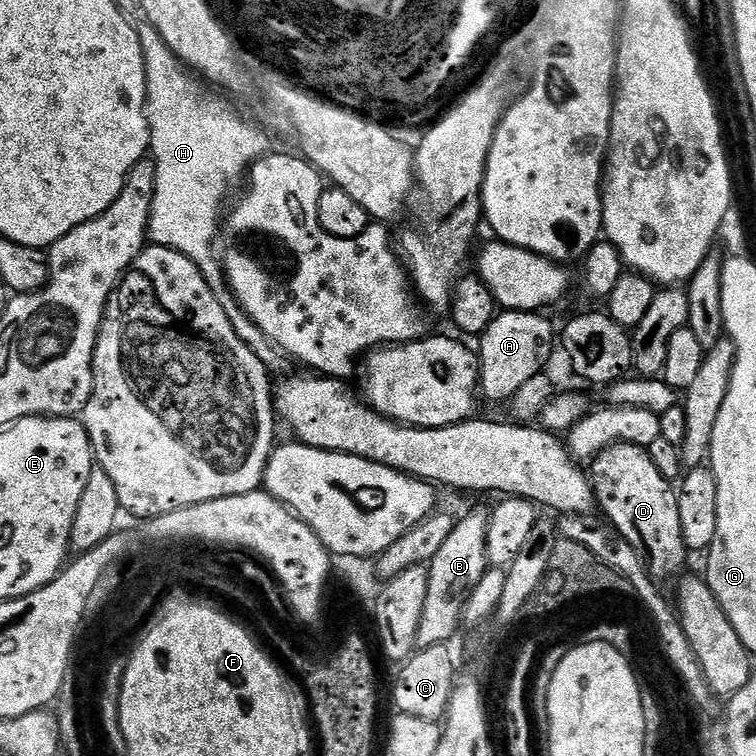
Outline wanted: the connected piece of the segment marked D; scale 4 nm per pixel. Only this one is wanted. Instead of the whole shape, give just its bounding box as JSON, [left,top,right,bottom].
[590,444,690,582]

